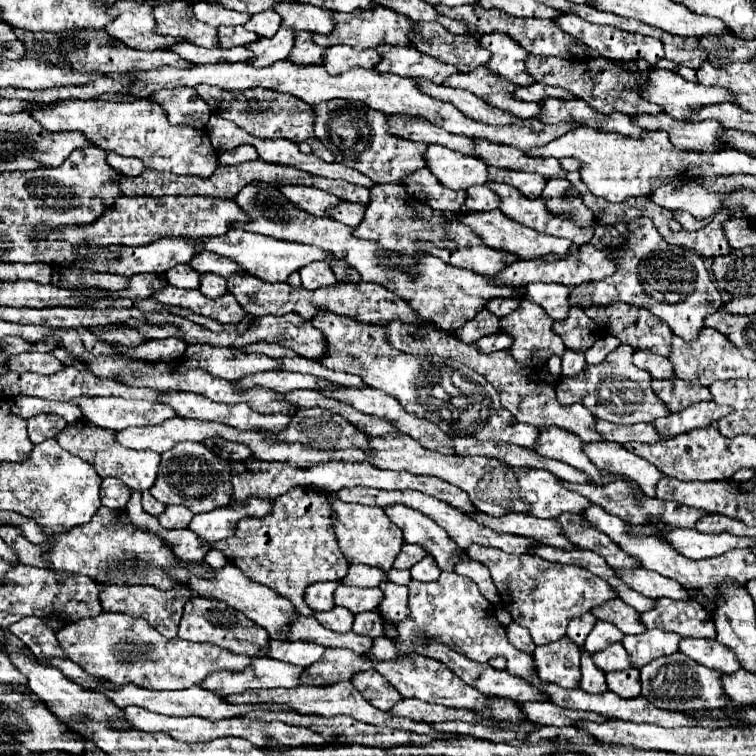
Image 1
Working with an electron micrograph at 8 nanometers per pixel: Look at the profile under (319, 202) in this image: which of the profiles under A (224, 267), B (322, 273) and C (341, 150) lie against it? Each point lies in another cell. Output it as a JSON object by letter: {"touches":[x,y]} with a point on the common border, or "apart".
{"A":"apart","B":"apart","C":"apart"}

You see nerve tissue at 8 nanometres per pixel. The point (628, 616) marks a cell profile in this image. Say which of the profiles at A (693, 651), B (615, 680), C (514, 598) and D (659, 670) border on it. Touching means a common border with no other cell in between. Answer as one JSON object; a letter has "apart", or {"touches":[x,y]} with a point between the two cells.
{"A":"apart","B":"apart","C":{"touches":[602,602]},"D":"apart"}

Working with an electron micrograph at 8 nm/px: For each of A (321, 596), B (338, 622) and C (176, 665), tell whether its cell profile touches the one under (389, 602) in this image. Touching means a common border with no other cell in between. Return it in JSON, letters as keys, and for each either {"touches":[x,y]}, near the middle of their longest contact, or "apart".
{"A":"apart","B":"apart","C":"apart"}

